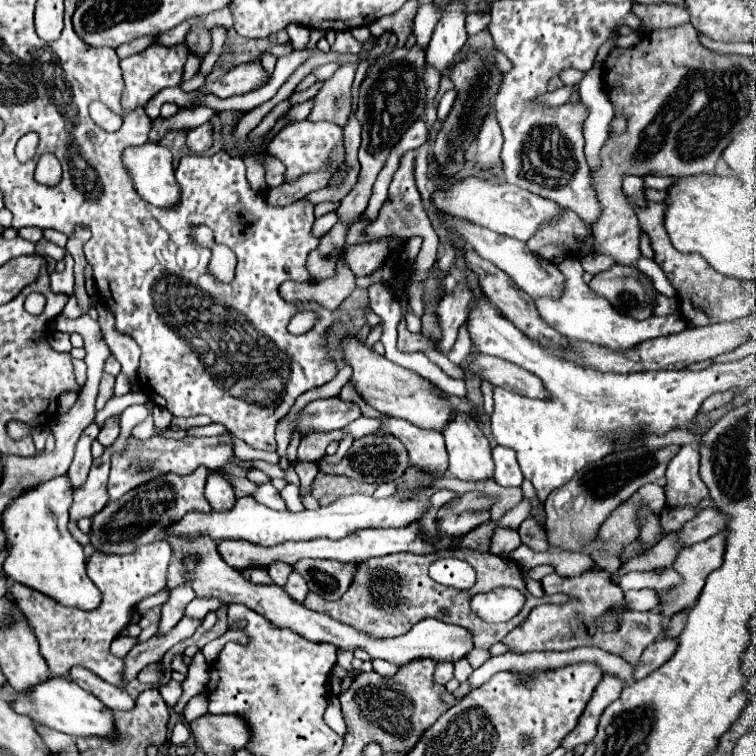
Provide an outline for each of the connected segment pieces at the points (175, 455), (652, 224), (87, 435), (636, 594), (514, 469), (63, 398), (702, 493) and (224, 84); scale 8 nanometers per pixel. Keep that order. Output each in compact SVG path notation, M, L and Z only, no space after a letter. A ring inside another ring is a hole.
M220 434L212 438L182 438L182 440L164 440L164 438L150 438L146 442L138 442L136 438L130 438L130 444L126 446L122 456L112 458L110 468L110 480L108 480L108 494L110 500L118 500L128 490L132 490L138 484L148 482L154 476L176 472L176 474L190 474L198 466L206 466L210 470L222 470L228 464L234 464L234 444L230 434Z
M630 200L630 204L638 216L640 228L650 236L650 244L656 254L656 258L654 258L656 264L664 270L670 284L678 292L680 312L686 318L688 328L716 324L716 322L736 322L744 316L754 314L754 300L742 290L740 280L728 278L728 276L716 272L702 256L682 254L672 246L672 242L664 230L664 204L646 202L646 206L636 206L632 200Z
M92 422L80 436L78 444L76 444L76 454L74 454L74 460L72 460L72 466L68 470L68 476L70 476L70 482L74 488L78 488L78 484L84 484L86 482L86 476L88 476L88 470L90 470L90 464L92 464L92 454L90 454L90 444L92 440L98 436L98 424Z
M652 588L632 590L630 594L624 594L624 598L630 610L652 610L660 606L660 594L658 590L652 590Z
M496 446L492 448L492 460L494 460L494 480L500 486L520 486L524 476L520 472L520 466L516 462L516 452L512 448Z
M65 392L58 398L58 413L63 414L68 412L75 404L78 394L74 392Z
M682 446L678 454L670 460L666 470L666 506L684 506L698 504L708 496L706 484L698 474L700 454L694 446Z
M256 58L256 60L244 62L244 64L232 66L222 76L222 80L202 86L200 92L212 92L220 98L230 98L230 96L240 96L240 94L258 90L264 84L268 84L268 80L270 80L270 74L264 70L262 62Z

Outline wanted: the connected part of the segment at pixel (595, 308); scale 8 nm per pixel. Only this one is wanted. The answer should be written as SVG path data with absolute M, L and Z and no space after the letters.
M566 258L562 262L562 272L564 272L564 292L560 292L560 296L556 300L552 300L550 296L536 300L536 308L540 312L540 318L546 324L550 324L552 328L556 328L568 340L586 340L586 342L608 346L614 350L626 350L626 348L640 344L642 340L676 334L676 332L682 332L686 328L686 322L680 314L650 316L648 320L642 320L642 322L618 314L606 298L594 294L588 288L588 284L582 280L584 270L582 270L578 258L576 260Z

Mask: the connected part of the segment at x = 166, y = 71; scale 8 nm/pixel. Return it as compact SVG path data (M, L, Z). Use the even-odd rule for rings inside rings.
M152 44L144 52L138 52L120 62L122 76L124 76L124 92L122 92L122 110L132 112L136 108L144 108L162 88L178 86L182 80L182 70L188 58L188 50L184 44L178 46L160 46Z

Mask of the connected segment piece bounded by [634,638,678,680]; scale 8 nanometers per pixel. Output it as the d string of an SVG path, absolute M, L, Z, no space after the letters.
M662 638L662 640L650 644L650 646L642 652L640 662L634 666L634 670L636 670L636 674L634 674L636 680L646 678L646 676L652 674L654 670L658 670L664 662L668 662L668 660L674 656L676 648L678 648L678 640L676 640L676 638Z

